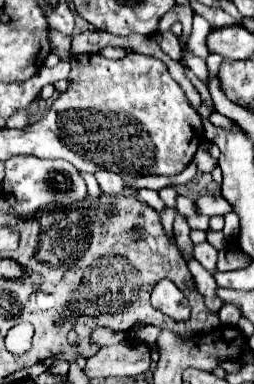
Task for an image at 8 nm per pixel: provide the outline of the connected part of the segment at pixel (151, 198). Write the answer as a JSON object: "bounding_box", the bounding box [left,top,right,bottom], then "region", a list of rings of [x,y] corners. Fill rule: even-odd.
{"bounding_box":[137,188,163,212],"region":[[[139,188],[139,192],[137,192],[137,198],[139,200],[145,200],[153,210],[157,210],[157,212],[163,212],[163,200],[159,198],[159,194],[155,192],[155,190],[147,190],[147,188]]]}

